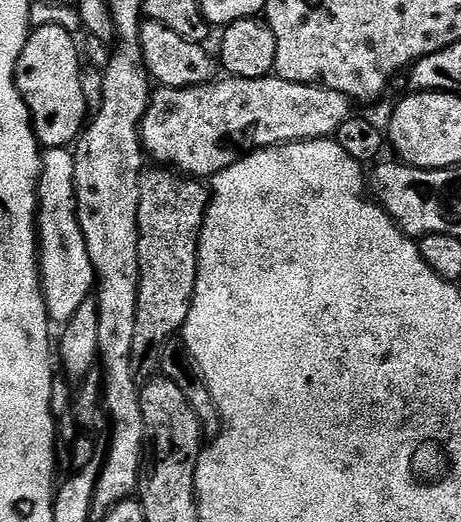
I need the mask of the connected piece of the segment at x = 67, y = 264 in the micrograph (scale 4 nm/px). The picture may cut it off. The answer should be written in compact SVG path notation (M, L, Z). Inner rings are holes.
M49 150L41 157L41 182L39 185L39 211L37 213L37 227L39 229L39 259L41 262L41 288L45 292L45 305L49 311L50 321L54 325L63 326L75 314L75 310L79 310L79 306L83 306L83 302L90 299L91 293L95 288L95 277L93 267L91 266L91 258L87 254L87 242L83 238L83 230L79 226L79 218L77 217L77 195L75 194L75 162L73 161L73 153L69 150Z

